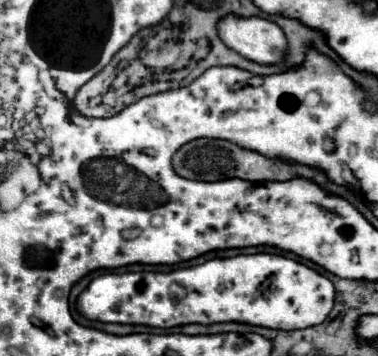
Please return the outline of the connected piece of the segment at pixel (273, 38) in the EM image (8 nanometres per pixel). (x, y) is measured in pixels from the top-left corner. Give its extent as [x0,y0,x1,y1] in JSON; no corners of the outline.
[218,17,288,65]

